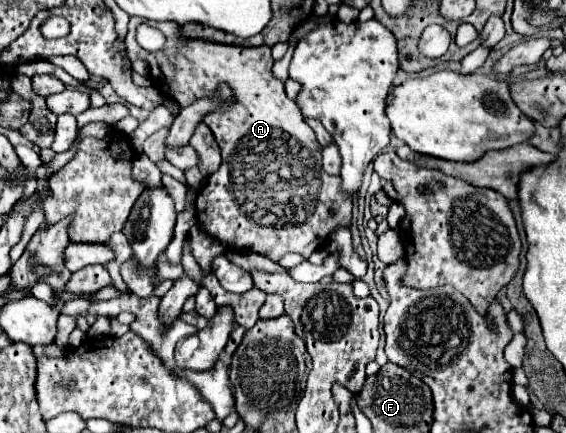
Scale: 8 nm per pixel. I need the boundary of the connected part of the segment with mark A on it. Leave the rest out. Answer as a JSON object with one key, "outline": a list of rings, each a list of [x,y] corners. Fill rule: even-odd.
{"outline":[[[131,17],[131,21],[129,21],[129,33],[127,33],[127,37],[125,37],[127,57],[129,57],[129,61],[143,59],[143,61],[149,63],[149,75],[151,75],[155,87],[157,87],[159,91],[167,93],[165,97],[171,97],[171,99],[175,99],[181,107],[187,107],[187,105],[191,105],[193,101],[197,101],[197,99],[201,99],[201,97],[213,95],[213,91],[219,87],[219,83],[231,85],[231,89],[233,89],[233,93],[235,93],[235,107],[221,109],[221,111],[215,111],[215,113],[211,113],[211,115],[205,117],[205,123],[207,123],[207,127],[211,129],[211,133],[213,133],[213,137],[215,137],[215,141],[217,141],[217,145],[219,145],[219,149],[221,149],[221,157],[223,157],[221,167],[219,167],[213,175],[207,177],[203,189],[197,193],[197,203],[195,203],[195,205],[197,205],[197,219],[199,219],[199,223],[207,229],[209,235],[213,235],[217,241],[221,241],[223,245],[227,245],[227,247],[231,247],[231,249],[233,249],[233,247],[235,247],[235,249],[249,249],[249,251],[253,251],[253,253],[267,255],[269,259],[277,261],[277,259],[281,259],[281,257],[287,255],[287,253],[299,253],[303,259],[309,259],[309,255],[311,255],[313,251],[317,251],[319,247],[325,245],[329,233],[333,233],[333,231],[339,229],[339,227],[351,227],[351,209],[353,209],[351,195],[347,195],[347,191],[341,189],[341,179],[339,179],[339,177],[331,177],[331,175],[327,175],[327,173],[323,171],[323,167],[319,167],[321,145],[319,145],[317,139],[315,139],[313,129],[305,123],[305,119],[303,119],[303,115],[301,115],[297,103],[291,101],[291,99],[285,95],[283,83],[273,75],[273,71],[271,71],[271,67],[273,67],[271,47],[267,47],[267,45],[263,45],[263,47],[233,47],[233,45],[219,45],[219,43],[199,41],[199,39],[189,39],[189,41],[185,43],[183,39],[179,39],[179,29],[181,29],[181,27],[179,27],[177,23],[155,23],[155,21],[149,21],[149,25],[151,25],[151,27],[157,27],[157,29],[165,35],[165,39],[167,39],[165,45],[163,45],[159,51],[149,53],[149,51],[145,51],[143,47],[139,47],[139,43],[135,41],[135,29],[137,29],[137,25],[141,25],[141,23],[145,23],[145,21],[139,19],[139,17]],[[331,209],[335,211],[335,215],[329,215]]]}

